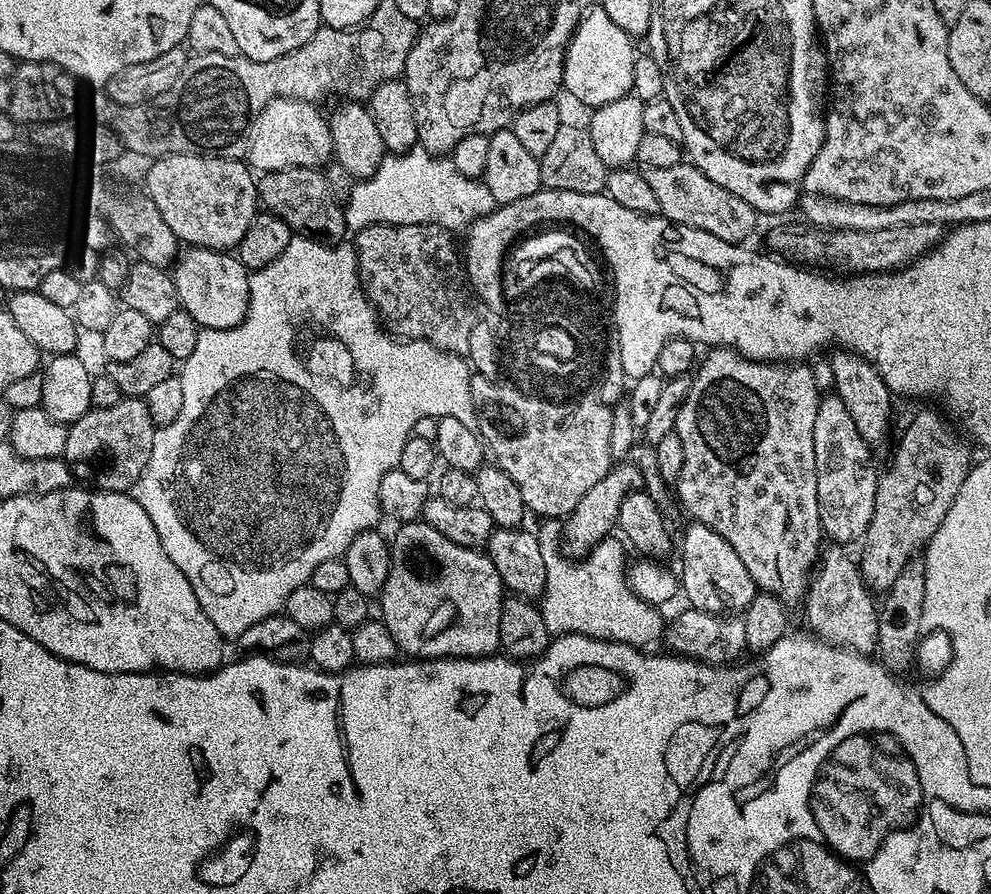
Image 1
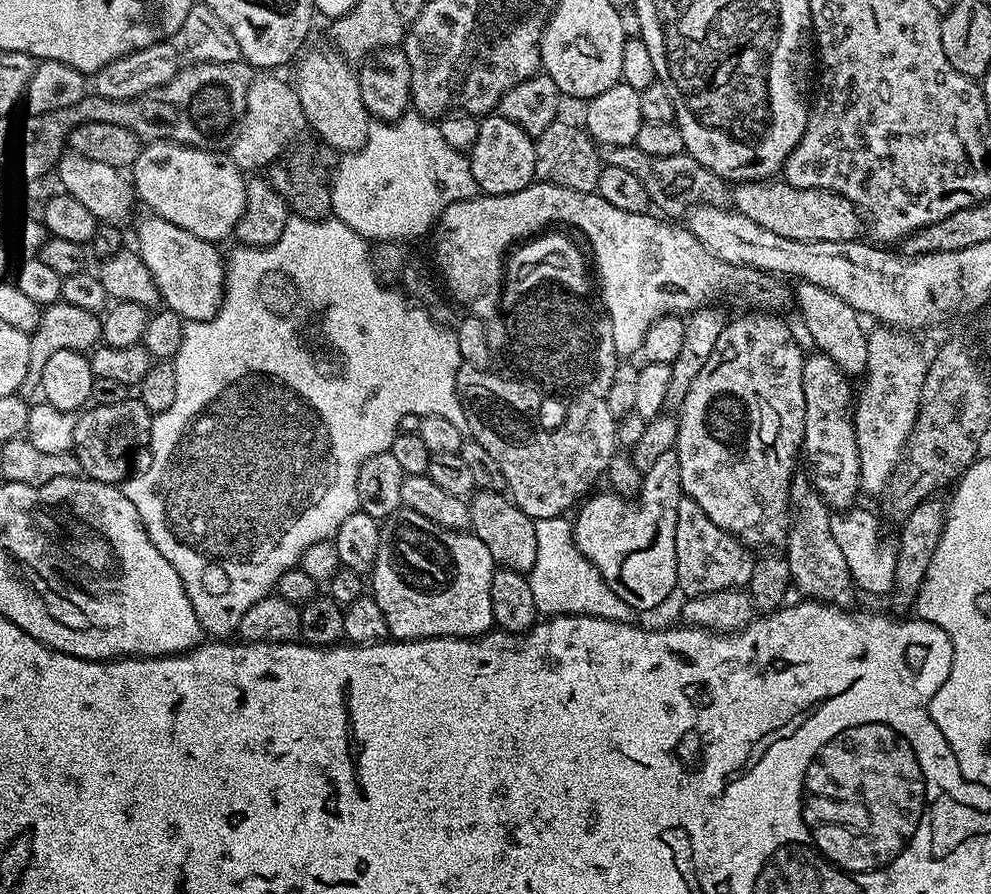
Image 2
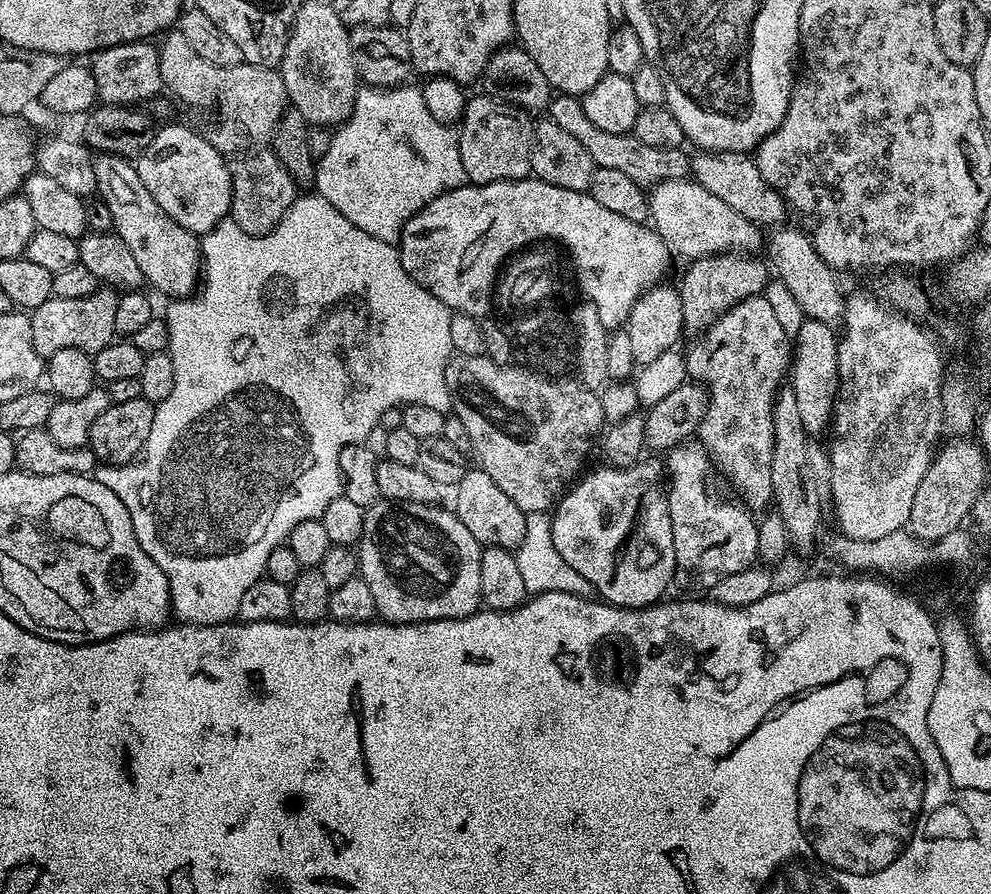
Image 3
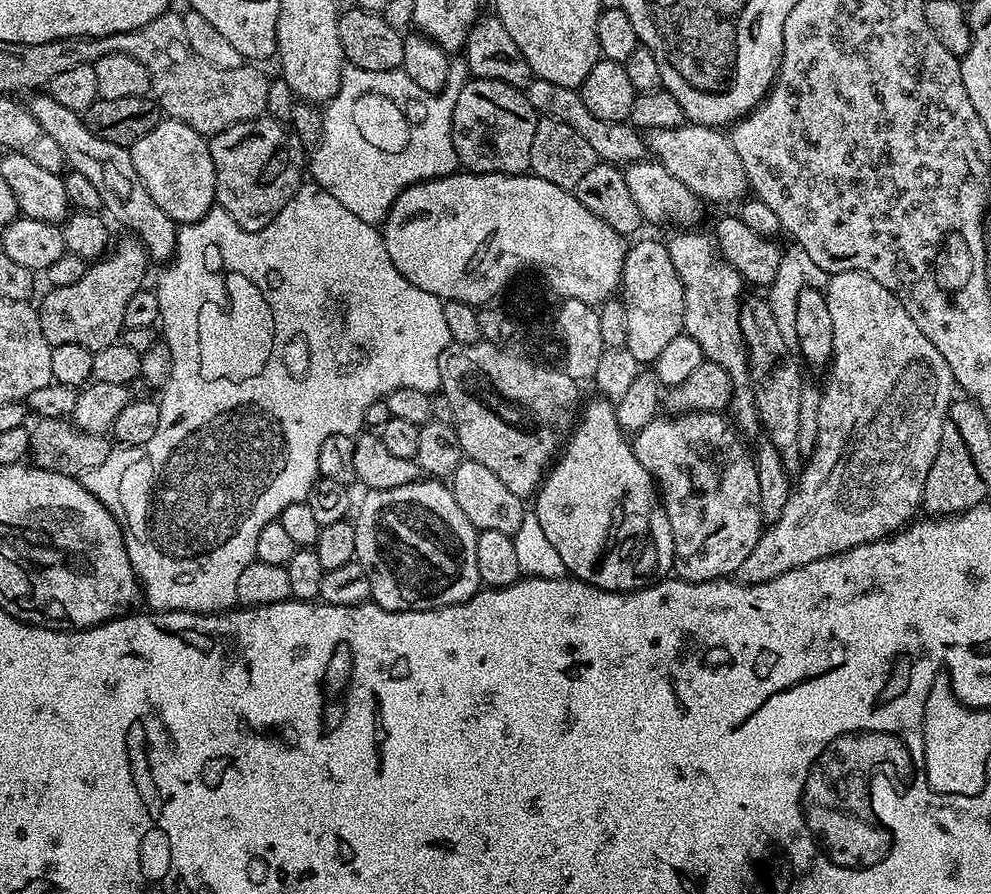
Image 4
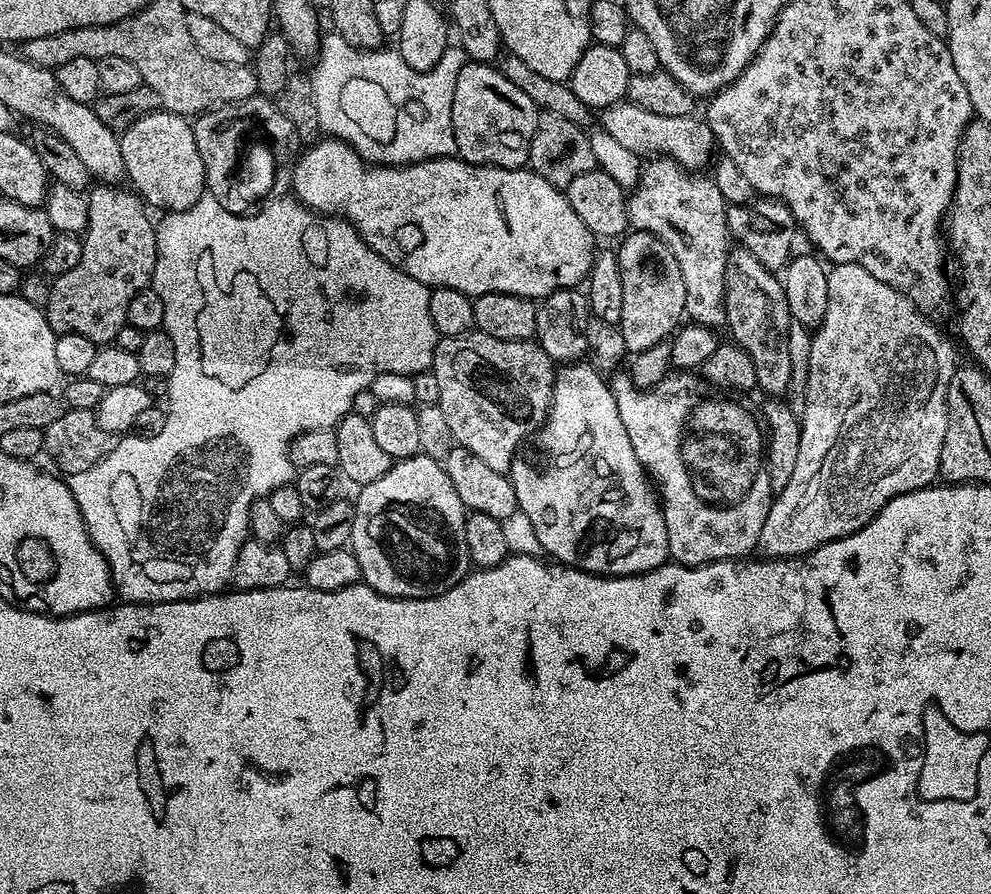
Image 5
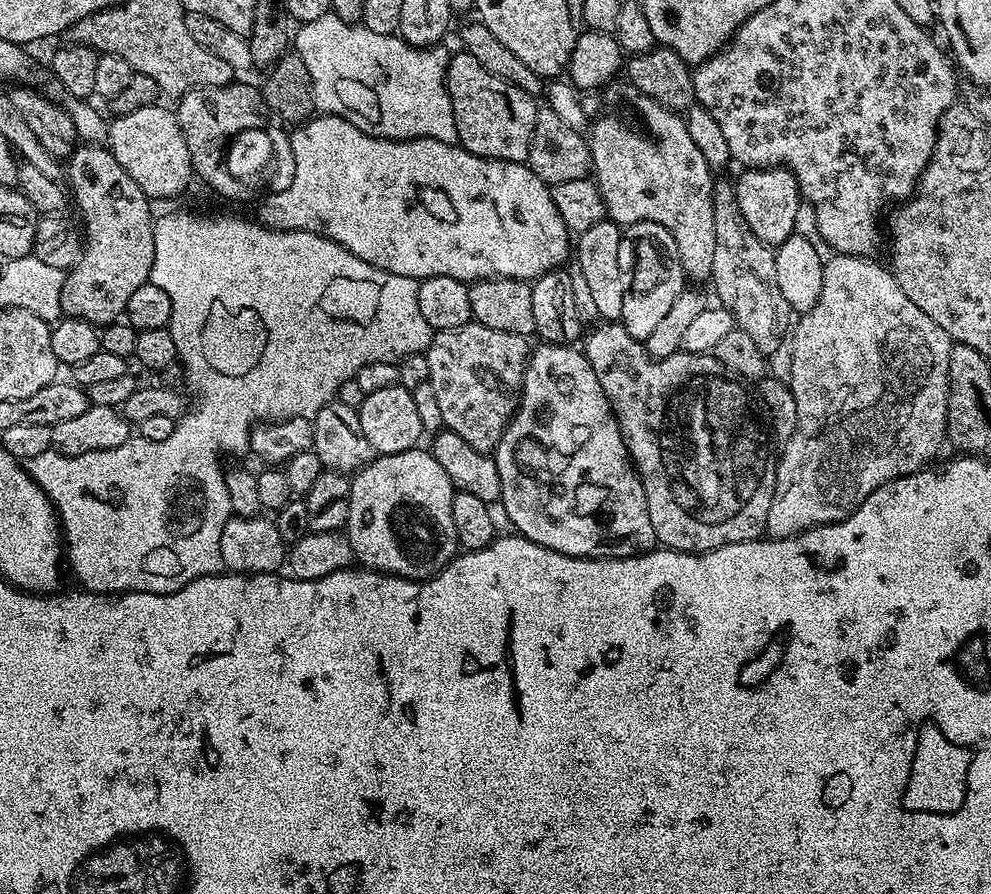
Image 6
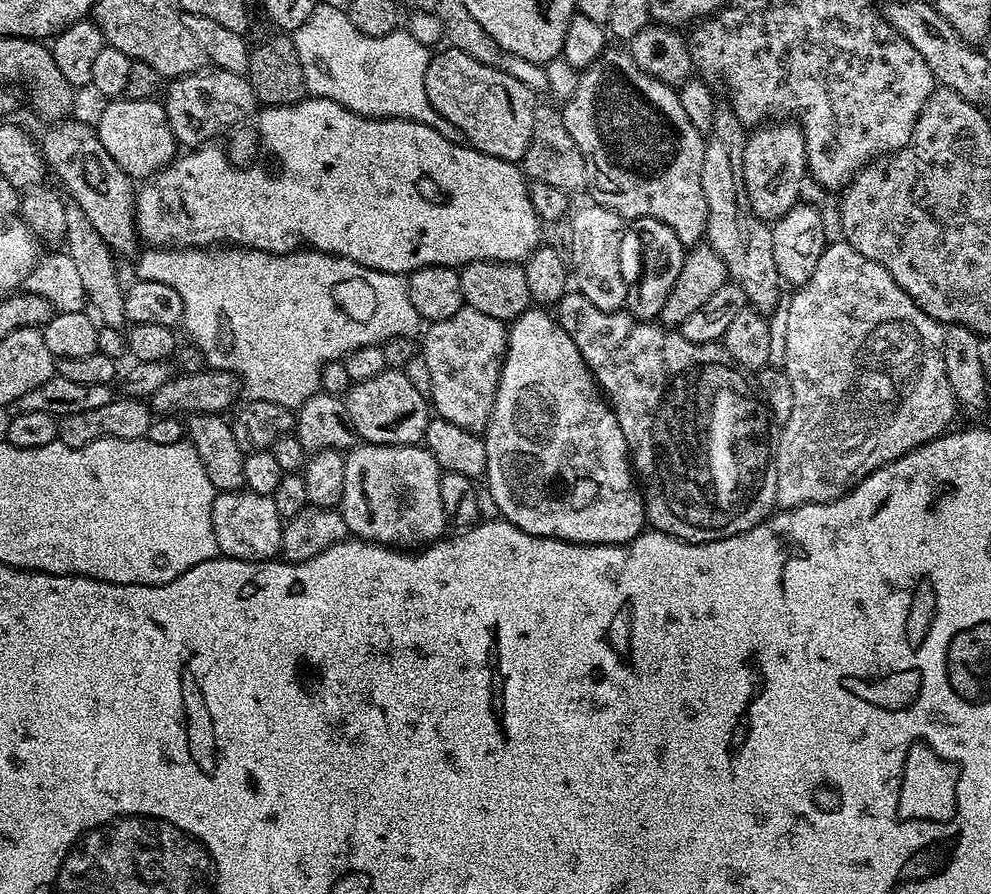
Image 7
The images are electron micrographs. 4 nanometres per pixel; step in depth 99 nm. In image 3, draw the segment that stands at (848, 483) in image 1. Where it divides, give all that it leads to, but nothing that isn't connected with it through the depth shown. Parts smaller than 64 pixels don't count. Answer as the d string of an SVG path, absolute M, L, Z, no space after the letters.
M806 318L794 335L790 387L798 401L802 426L810 434L816 434L823 428L825 431L831 425L832 413L836 411L836 395L840 393L838 346L837 329L826 322Z

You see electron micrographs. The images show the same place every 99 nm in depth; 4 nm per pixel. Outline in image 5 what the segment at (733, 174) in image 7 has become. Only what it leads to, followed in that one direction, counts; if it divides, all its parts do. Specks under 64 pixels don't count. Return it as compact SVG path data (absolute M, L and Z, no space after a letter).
M739 246L728 253L726 274L724 275L724 318L726 328L732 331L731 339L754 362L754 378L756 388L764 391L768 398L780 398L788 392L791 380L791 364L787 334L794 325L790 310L786 306L786 294L781 277L777 273L766 270L750 250Z

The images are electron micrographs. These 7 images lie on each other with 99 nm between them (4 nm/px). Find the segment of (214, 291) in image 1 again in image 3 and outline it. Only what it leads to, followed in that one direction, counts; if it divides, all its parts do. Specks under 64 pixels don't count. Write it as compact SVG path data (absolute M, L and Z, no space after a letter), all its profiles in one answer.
M105 152L92 156L92 169L96 179L96 192L106 206L110 206L110 218L114 218L116 235L130 246L145 281L153 284L168 298L187 298L197 291L202 280L200 240L197 233L186 230L154 202L150 190L142 186L135 163L122 156Z

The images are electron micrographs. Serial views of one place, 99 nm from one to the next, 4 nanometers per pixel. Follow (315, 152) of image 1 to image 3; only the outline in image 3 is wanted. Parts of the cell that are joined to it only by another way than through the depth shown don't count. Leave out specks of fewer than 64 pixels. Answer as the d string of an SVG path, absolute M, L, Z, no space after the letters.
M179 30L169 31L158 47L164 88L172 91L190 111L216 116L216 120L202 128L210 146L223 154L243 154L271 141L284 109L289 107L286 86L276 68L247 62L219 68L206 62L206 58L198 58Z

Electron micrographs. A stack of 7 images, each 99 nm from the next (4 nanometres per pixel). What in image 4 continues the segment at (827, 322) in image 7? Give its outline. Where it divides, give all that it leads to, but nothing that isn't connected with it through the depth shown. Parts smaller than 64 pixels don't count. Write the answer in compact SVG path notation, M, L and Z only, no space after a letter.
M837 272L829 275L824 297L826 298L826 306L830 306L830 318L834 321L834 350L832 351L832 363L826 372L829 384L823 385L820 394L817 447L811 456L807 457L806 463L799 473L792 497L786 502L786 510L782 510L782 518L771 521L771 524L765 527L758 538L758 546L754 546L754 550L750 550L750 554L746 557L746 562L742 562L742 566L738 566L735 579L739 580L741 584L770 582L770 578L778 578L798 566L818 562L822 558L845 552L854 546L873 544L875 540L882 540L894 532L901 531L917 515L915 512L921 511L926 490L926 474L930 474L930 466L934 466L934 458L938 454L938 446L942 442L944 419L948 417L948 405L954 399L954 381L950 374L950 366L946 366L946 358L942 358L942 354L938 354L938 350L934 350L934 342L930 342L930 338L926 338L926 334L922 334L922 330L918 330L914 318L910 318L910 314L906 314L906 306L902 306L902 302L898 302L898 298L894 294L890 294L890 290L886 290L886 286L874 282L874 278L870 278L870 274L862 274L861 272Z

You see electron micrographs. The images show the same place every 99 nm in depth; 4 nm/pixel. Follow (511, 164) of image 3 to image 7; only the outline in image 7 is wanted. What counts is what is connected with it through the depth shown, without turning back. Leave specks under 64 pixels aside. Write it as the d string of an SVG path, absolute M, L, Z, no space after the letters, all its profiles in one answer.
M451 46L445 49L445 52L440 52L437 56L435 53L426 66L426 98L430 98L430 106L438 110L443 120L449 120L471 147L494 158L513 162L523 161L530 146L530 130L534 130L537 93L522 86L518 78L510 78L510 74L506 74L503 67L478 62L475 58L470 58L470 54L462 54L462 50Z

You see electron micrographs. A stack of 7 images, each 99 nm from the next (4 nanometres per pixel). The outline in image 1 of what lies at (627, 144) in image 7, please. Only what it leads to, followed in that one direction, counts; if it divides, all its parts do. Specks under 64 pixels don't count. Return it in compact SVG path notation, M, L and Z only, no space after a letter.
M713 348L709 356L699 361L692 376L690 394L686 394L686 402L682 402L682 410L678 410L674 431L682 438L684 461L680 477L674 485L675 499L692 515L691 519L698 524L705 524L714 534L722 534L730 546L742 558L750 578L754 578L757 589L769 592L778 598L785 606L799 605L808 595L808 582L812 578L812 569L820 558L822 551L822 529L818 514L818 474L814 462L814 417L818 414L818 406L822 399L822 391L816 385L816 376L804 362L765 362L762 360L747 360L735 348Z

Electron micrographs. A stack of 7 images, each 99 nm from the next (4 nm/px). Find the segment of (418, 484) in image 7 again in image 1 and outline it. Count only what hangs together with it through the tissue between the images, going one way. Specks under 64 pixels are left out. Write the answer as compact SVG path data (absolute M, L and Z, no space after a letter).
M423 519L409 520L401 523L396 532L396 537L391 537L390 547L392 549L392 565L386 578L386 586L381 590L378 603L380 603L379 619L383 620L384 625L390 630L394 638L397 649L401 653L405 652L405 657L418 660L446 660L449 658L471 658L474 656L490 656L500 648L500 619L502 618L502 606L506 589L502 578L498 578L498 570L494 570L494 562L483 551L458 546L458 542L450 542L450 538L438 534L434 526L424 523Z

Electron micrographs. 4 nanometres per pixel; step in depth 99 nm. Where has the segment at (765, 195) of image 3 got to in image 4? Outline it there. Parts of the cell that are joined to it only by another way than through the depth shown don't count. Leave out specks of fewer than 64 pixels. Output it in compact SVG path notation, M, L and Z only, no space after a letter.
M686 122L674 130L647 131L649 151L668 173L685 183L701 201L741 201L749 191L748 178L731 139L721 130Z

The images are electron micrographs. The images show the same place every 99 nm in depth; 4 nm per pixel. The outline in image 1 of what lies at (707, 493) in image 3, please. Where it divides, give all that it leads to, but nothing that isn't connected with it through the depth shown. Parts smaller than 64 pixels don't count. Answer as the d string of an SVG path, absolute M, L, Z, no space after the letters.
M695 522L689 523L689 528L685 530L684 537L678 540L678 556L680 552L680 570L678 569L678 584L682 589L682 596L688 599L687 603L693 608L703 612L715 612L717 614L740 614L745 608L754 602L758 591L754 578L750 578L750 573L746 571L746 566L742 558L738 558L734 546L722 538L722 534L714 534L705 524Z

